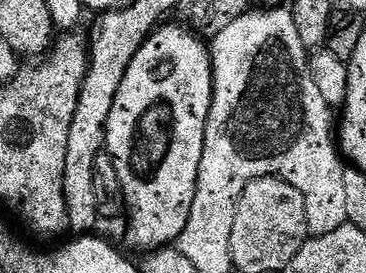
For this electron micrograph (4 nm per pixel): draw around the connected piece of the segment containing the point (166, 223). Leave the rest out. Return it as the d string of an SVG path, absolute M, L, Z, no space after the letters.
M185 25L166 26L159 26L148 35L136 57L132 57L106 126L105 150L116 165L124 211L127 216L130 214L126 239L141 253L177 244L180 233L184 233L188 213L192 213L200 157L204 157L204 133L214 92L214 70L207 40Z

